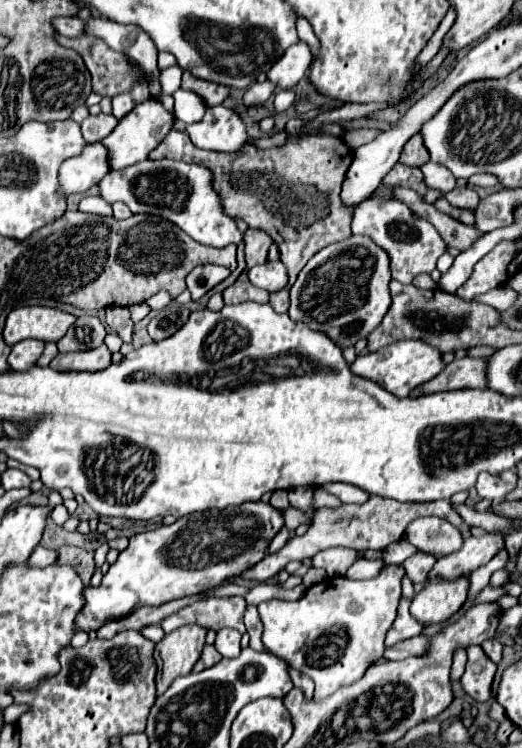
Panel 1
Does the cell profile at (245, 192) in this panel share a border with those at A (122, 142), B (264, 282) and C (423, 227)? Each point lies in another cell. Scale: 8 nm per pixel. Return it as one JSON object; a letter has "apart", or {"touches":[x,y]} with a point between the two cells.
{"A":{"touches":[158,144]},"B":{"touches":[286,270]},"C":{"touches":[351,220]}}

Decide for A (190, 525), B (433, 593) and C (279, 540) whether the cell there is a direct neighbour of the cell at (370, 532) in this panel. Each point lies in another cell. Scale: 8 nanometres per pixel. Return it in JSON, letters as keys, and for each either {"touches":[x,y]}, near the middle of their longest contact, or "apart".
{"A":{"touches":[254,565]},"B":"apart","C":{"touches":[278,549]}}

